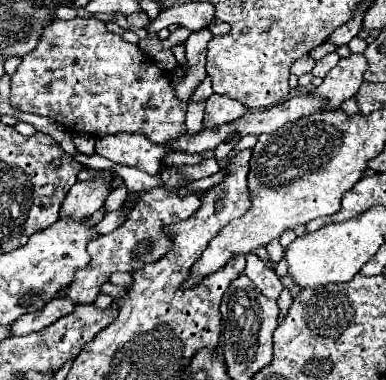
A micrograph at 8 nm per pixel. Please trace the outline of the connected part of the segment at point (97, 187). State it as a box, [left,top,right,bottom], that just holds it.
[59,180,111,220]

